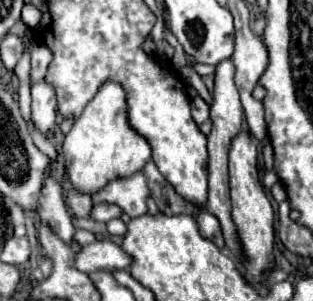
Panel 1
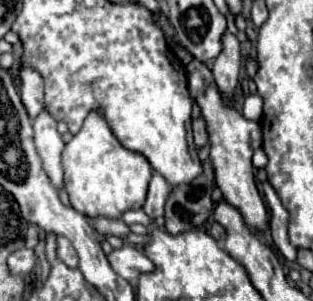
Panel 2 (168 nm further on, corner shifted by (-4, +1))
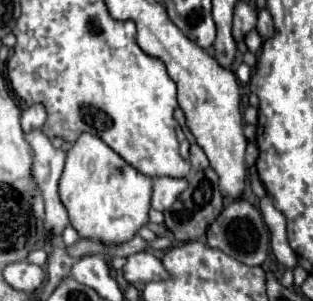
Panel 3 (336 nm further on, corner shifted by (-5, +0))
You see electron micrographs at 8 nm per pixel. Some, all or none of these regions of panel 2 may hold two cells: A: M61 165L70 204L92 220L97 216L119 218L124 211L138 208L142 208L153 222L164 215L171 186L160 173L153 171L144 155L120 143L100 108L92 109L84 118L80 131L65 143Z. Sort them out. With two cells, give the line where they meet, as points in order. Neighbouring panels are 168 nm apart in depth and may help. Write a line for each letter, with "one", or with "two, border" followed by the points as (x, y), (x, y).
A: two, border (153, 171), (147, 189), (141, 207)

